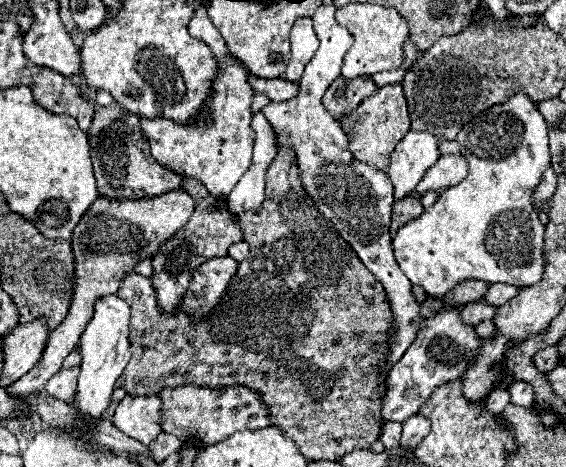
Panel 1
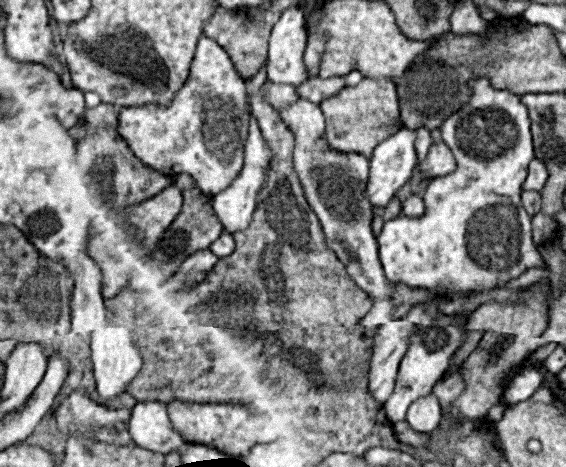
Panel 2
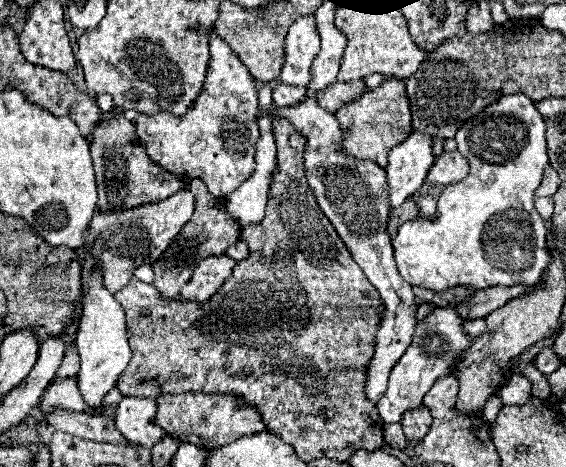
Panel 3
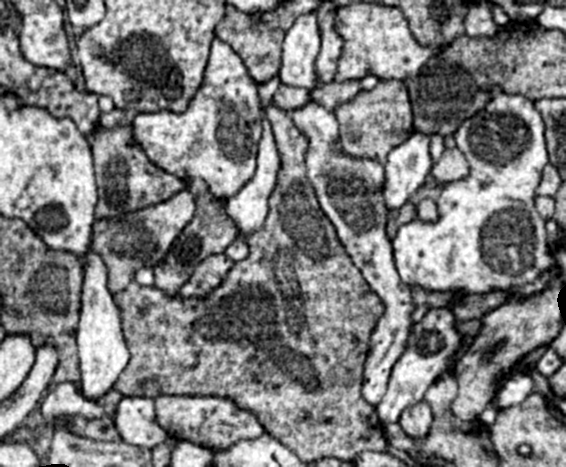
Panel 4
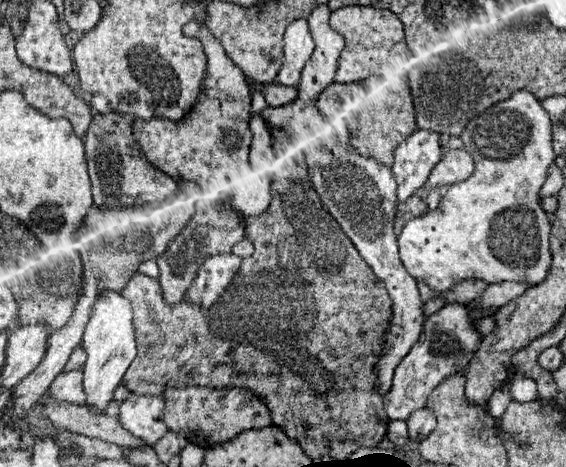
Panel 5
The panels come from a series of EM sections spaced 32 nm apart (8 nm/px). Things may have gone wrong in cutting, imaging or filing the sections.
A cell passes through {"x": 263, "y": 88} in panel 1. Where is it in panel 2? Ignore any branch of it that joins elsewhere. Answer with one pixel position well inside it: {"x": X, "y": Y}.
{"x": 282, "y": 96}

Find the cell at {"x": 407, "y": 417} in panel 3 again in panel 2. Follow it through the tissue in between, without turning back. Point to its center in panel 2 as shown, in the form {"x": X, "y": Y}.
{"x": 425, "y": 416}

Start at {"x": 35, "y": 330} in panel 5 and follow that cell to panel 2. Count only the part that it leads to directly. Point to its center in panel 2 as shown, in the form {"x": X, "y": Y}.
{"x": 24, "y": 371}

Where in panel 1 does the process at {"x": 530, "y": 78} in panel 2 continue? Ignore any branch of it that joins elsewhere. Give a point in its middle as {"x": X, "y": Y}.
{"x": 462, "y": 75}

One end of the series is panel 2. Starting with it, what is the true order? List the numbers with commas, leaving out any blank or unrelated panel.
2, 4, 3, 5, 1

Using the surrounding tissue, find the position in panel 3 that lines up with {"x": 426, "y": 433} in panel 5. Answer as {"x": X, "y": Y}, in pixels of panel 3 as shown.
{"x": 421, "y": 435}

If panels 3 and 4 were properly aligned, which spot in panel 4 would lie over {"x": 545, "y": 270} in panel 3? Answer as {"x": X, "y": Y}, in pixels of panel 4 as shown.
{"x": 545, "y": 270}

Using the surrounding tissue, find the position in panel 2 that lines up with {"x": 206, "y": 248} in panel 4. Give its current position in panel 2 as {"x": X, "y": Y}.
{"x": 192, "y": 243}

